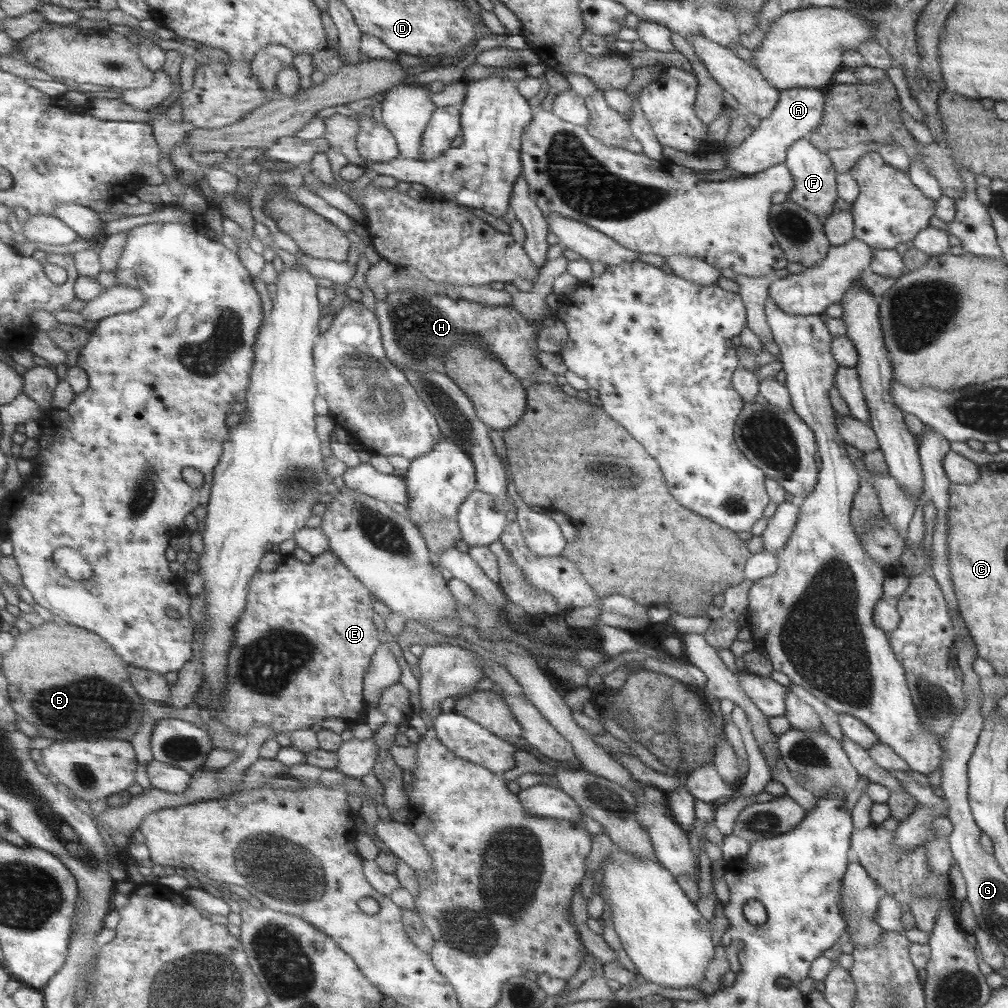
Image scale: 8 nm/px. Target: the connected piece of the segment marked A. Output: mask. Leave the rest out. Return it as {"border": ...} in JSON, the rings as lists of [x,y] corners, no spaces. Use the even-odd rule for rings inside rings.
{"border":[[[793,87],[780,90],[771,115],[760,120],[759,125],[753,128],[751,134],[737,147],[724,147],[720,150],[725,159],[725,168],[752,175],[784,162],[789,145],[801,137],[808,137],[819,126],[825,92],[826,87]]]}

